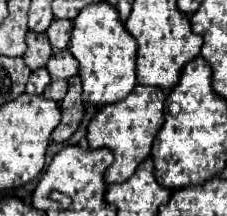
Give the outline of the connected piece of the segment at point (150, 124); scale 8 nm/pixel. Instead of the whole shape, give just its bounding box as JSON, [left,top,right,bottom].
[87,84,165,184]

